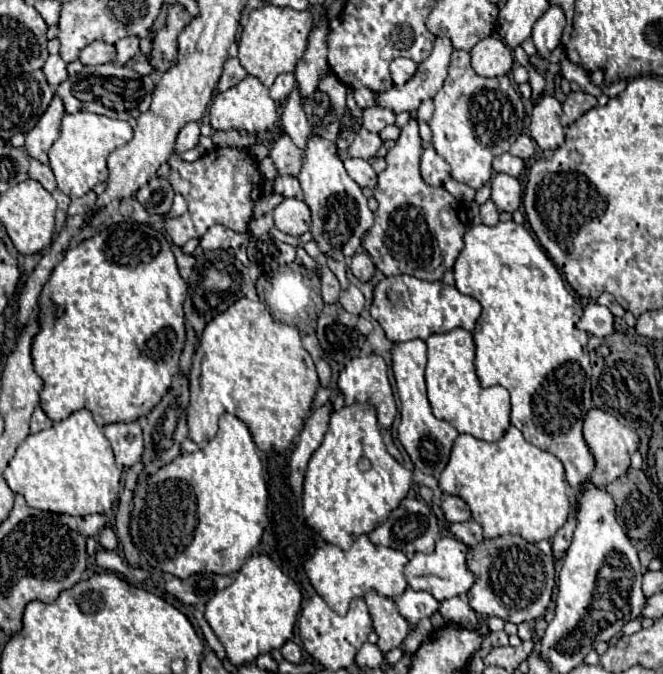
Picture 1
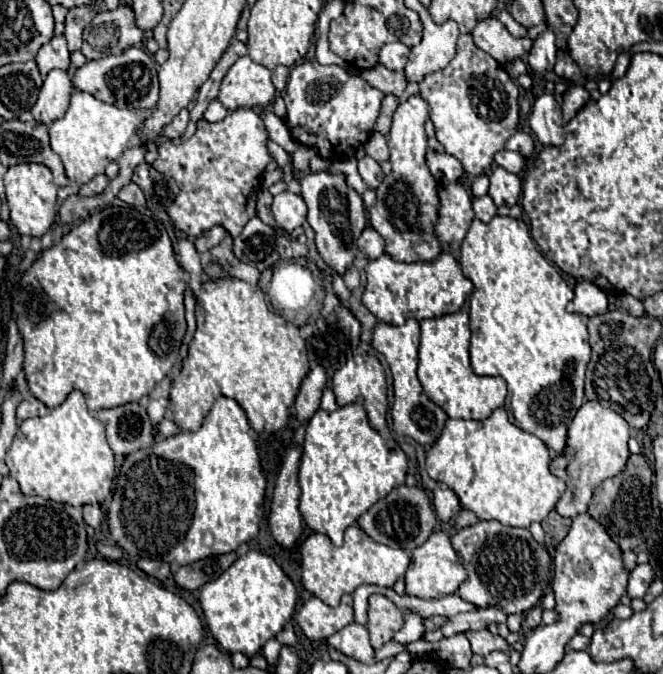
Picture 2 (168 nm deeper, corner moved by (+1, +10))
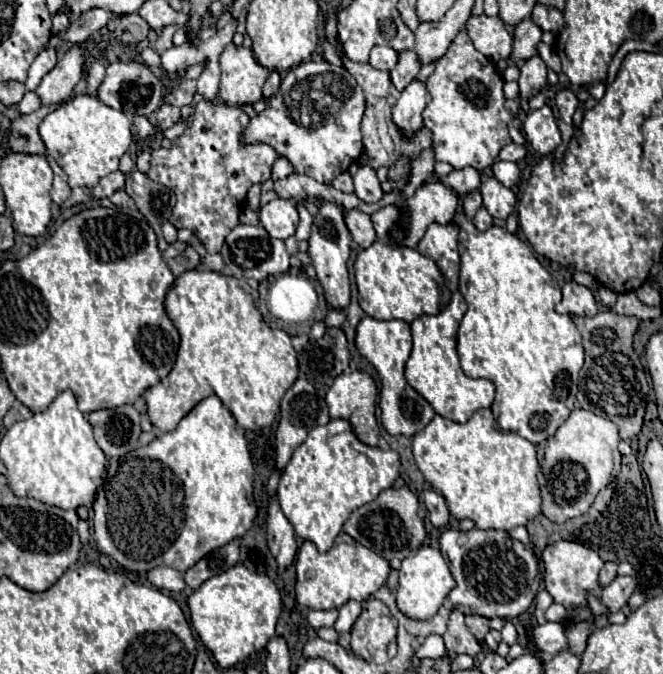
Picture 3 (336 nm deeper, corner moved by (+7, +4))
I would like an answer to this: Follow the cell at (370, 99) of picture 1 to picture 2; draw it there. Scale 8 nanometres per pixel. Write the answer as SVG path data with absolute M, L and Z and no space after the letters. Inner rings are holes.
M378 64L376 68L364 70L364 72L362 72L362 78L364 78L370 86L382 90L384 94L400 96L400 94L404 92L404 88L406 88L404 74L400 74L400 72L392 72L392 70L388 70L388 68L384 68L382 64Z

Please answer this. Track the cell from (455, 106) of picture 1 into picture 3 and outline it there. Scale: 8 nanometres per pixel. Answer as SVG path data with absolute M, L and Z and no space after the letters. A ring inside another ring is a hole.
M462 30L448 52L436 62L434 74L426 80L432 100L424 108L424 126L434 134L434 154L436 160L448 162L454 168L472 166L484 170L494 164L502 146L510 144L508 122L510 112L504 108L502 76L498 76L496 66L490 58L480 54L470 42L466 30Z

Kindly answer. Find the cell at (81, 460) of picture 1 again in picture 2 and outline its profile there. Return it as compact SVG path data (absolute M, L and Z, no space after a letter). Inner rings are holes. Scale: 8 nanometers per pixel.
M74 390L58 408L52 408L46 416L24 420L6 454L6 464L26 496L42 496L70 506L102 504L112 488L114 470L116 470L114 452L110 450L104 436L104 424L100 424L100 420L96 420L96 416L88 410L80 390Z

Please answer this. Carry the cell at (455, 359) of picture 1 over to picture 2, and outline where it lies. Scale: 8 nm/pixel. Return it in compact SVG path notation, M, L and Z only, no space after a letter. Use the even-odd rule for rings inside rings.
M458 310L442 318L422 320L420 340L420 362L418 378L424 386L426 396L438 404L450 418L464 420L486 420L496 408L504 406L506 384L500 376L478 376L470 366L470 324L468 312Z

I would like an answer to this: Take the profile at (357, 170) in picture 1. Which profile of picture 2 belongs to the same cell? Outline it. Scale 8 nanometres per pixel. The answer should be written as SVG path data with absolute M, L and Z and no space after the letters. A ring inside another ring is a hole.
M364 156L364 158L358 160L358 172L360 172L362 180L368 184L368 188L374 188L374 190L380 186L380 182L384 178L384 172L380 170L380 164L370 156Z

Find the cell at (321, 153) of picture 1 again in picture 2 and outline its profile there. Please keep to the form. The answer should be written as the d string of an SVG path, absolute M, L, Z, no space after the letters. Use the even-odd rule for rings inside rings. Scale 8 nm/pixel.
M308 172L300 180L302 198L308 204L308 224L316 232L316 248L330 268L342 274L356 256L356 240L366 224L366 204L362 194L346 184L346 174L342 172Z

